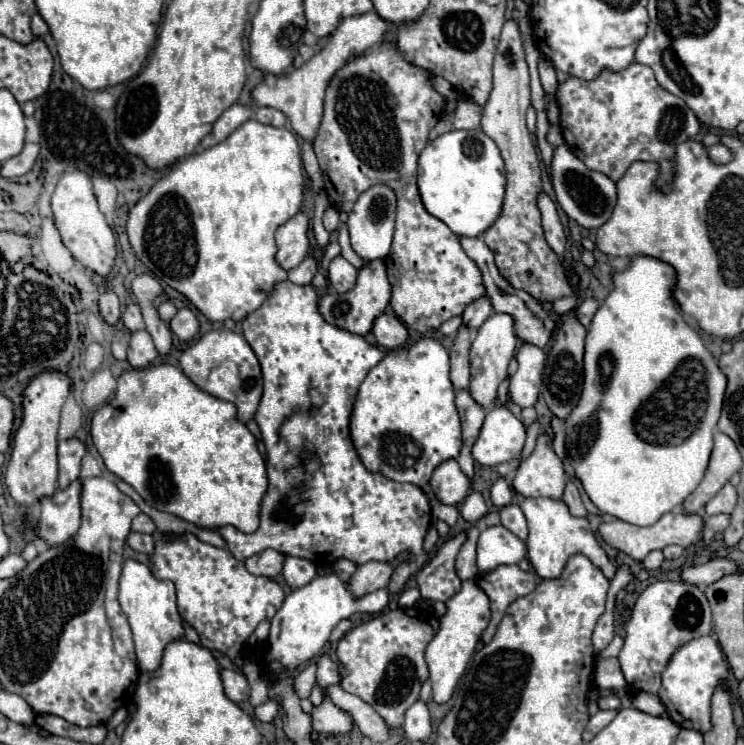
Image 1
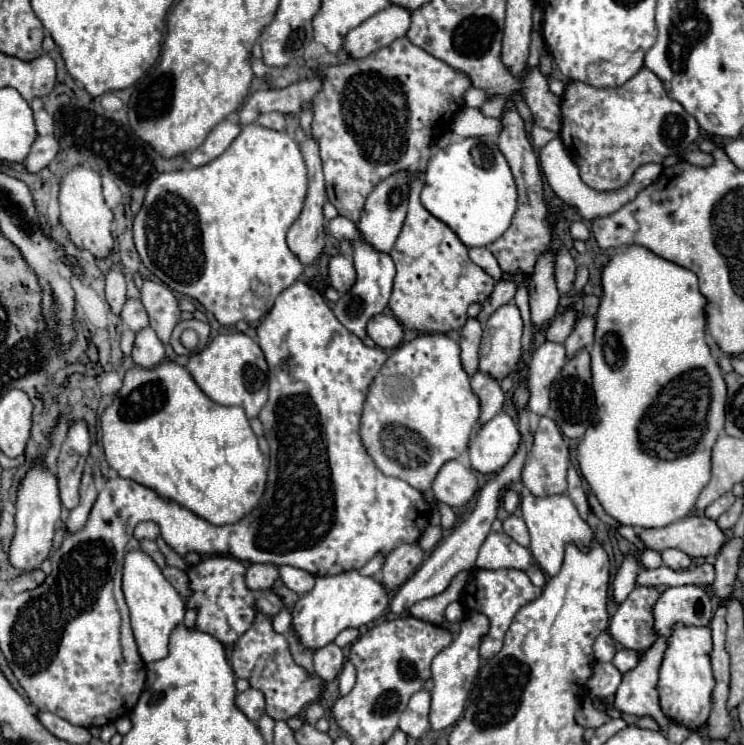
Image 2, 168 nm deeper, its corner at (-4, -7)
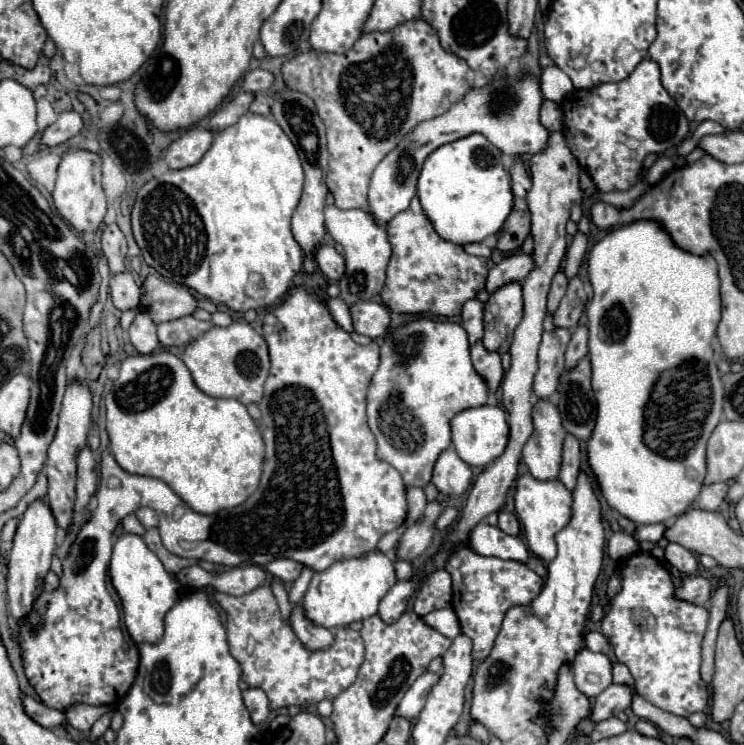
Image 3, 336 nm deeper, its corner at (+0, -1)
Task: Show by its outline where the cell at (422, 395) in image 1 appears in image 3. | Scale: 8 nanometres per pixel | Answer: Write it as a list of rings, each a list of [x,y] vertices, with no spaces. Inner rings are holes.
[[[418,319],[404,327],[394,329],[380,349],[380,367],[372,377],[366,399],[368,427],[378,443],[376,451],[378,459],[398,469],[406,487],[424,487],[426,483],[430,483],[432,467],[438,455],[452,445],[450,433],[452,417],[464,409],[486,405],[486,399],[488,399],[488,385],[472,367],[468,335],[458,323]]]

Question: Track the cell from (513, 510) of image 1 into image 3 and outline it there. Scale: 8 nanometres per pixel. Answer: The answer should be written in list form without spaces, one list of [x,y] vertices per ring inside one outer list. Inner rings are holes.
[[[500,511],[498,517],[500,517],[498,527],[500,527],[504,533],[508,533],[508,535],[520,535],[520,523],[518,523],[518,519],[516,519],[514,513]]]

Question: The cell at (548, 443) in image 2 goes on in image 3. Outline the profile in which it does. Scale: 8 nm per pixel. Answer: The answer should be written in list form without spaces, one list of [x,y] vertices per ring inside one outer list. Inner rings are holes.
[[[536,401],[532,409],[534,433],[522,449],[522,461],[530,475],[538,481],[558,479],[562,463],[562,441],[566,431],[560,421],[560,411],[548,401]]]

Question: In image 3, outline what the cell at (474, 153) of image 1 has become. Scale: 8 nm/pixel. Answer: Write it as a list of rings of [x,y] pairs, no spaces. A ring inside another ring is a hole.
[[[472,133],[432,151],[418,177],[418,199],[440,237],[466,245],[484,241],[504,225],[512,211],[510,175],[502,167],[502,153],[484,135]]]

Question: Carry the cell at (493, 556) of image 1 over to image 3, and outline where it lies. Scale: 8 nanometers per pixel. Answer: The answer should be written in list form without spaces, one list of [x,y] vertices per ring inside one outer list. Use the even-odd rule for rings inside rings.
[[[480,523],[470,535],[470,547],[474,553],[484,557],[500,557],[526,563],[528,561],[528,547],[520,537],[506,535],[498,527],[488,523]]]

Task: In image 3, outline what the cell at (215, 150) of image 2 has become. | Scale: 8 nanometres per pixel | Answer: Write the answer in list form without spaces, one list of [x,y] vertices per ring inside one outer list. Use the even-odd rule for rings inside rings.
[[[192,127],[176,139],[166,153],[166,161],[170,169],[184,169],[188,165],[196,165],[200,157],[210,149],[214,141],[214,131],[208,127]]]

